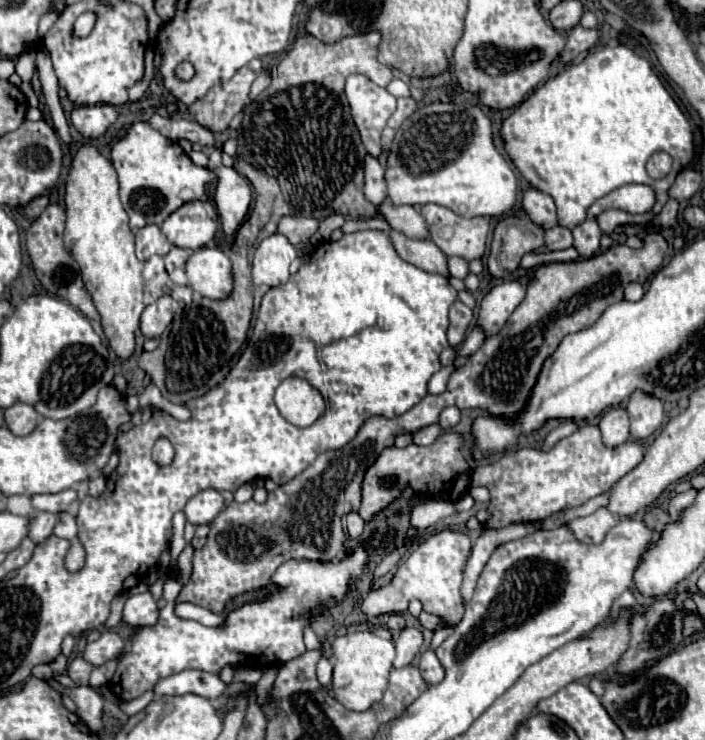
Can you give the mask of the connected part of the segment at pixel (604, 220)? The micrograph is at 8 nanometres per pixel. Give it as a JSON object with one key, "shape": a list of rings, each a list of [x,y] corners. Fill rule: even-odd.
{"shape":[[[608,210],[602,212],[598,216],[598,226],[602,228],[604,234],[610,234],[616,226],[624,226],[624,224],[646,224],[652,218],[636,218],[634,214],[626,214],[624,210]]]}

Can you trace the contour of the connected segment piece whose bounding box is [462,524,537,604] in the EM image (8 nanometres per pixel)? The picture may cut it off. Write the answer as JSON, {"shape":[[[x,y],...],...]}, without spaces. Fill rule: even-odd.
{"shape":[[[510,524],[506,528],[484,528],[472,548],[472,556],[468,558],[466,564],[466,576],[464,576],[464,584],[462,584],[462,602],[466,604],[476,588],[476,580],[478,574],[482,572],[484,564],[488,562],[490,554],[504,542],[516,540],[520,536],[526,536],[530,532],[534,532],[534,524]]]}

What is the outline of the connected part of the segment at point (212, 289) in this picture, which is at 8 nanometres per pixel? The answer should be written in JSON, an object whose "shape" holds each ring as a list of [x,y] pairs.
{"shape":[[[213,239],[210,245],[196,250],[184,248],[190,253],[186,262],[188,279],[185,285],[192,289],[192,302],[196,302],[196,306],[200,306],[202,298],[224,300],[232,292],[232,264],[220,248],[213,248],[215,246]]]}

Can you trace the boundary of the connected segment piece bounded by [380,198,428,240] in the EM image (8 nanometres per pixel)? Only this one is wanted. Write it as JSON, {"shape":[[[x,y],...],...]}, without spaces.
{"shape":[[[388,198],[380,204],[380,210],[388,224],[406,234],[414,240],[426,240],[428,238],[428,224],[420,212],[416,212],[412,206],[394,206]]]}

